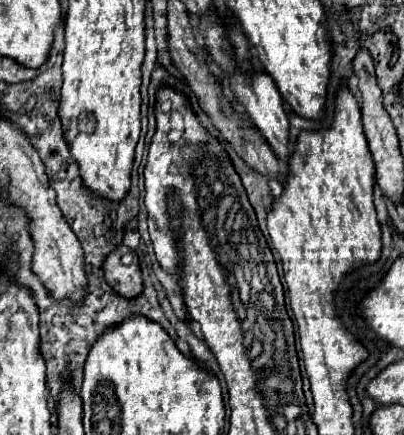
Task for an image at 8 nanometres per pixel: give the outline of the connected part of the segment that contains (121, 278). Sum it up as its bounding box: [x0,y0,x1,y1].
[105,247,143,299]

